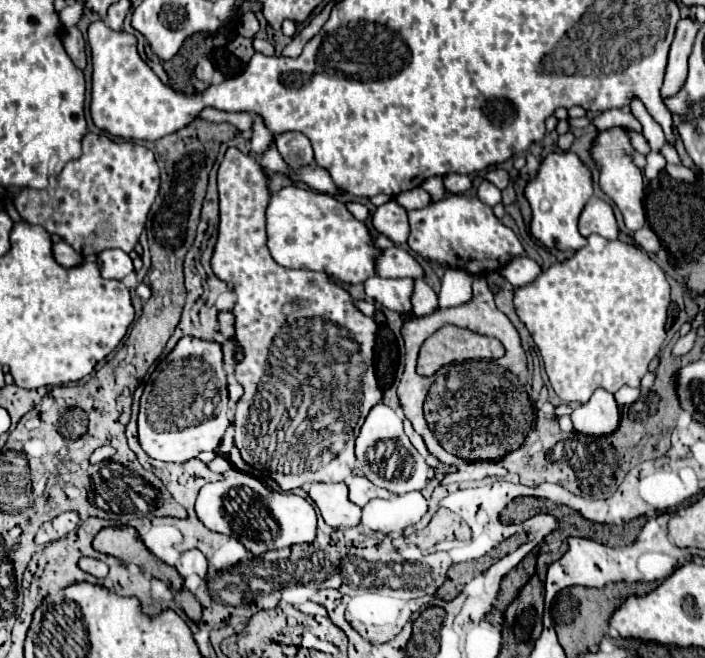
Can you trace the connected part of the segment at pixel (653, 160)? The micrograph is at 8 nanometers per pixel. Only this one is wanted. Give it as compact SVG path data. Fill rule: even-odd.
M650 153L646 159L648 161L646 161L646 167L644 167L644 175L646 175L646 179L656 179L658 173L664 169L666 159L660 153Z

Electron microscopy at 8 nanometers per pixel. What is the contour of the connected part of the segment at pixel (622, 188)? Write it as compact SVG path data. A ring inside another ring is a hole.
M622 127L602 131L598 135L596 143L594 143L594 149L592 149L594 159L600 165L600 185L602 185L604 193L610 199L614 199L614 203L622 211L626 227L630 231L638 231L647 222L643 201L645 186L642 185L642 173L640 173L640 169L632 163L632 153L634 153L634 147L630 145L630 139L628 139L628 135L624 133Z

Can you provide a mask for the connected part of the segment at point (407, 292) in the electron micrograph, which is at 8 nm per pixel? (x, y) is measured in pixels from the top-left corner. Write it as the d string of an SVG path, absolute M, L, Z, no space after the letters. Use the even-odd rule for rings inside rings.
M374 275L364 283L366 295L396 313L410 313L410 297L414 293L414 279L384 279Z

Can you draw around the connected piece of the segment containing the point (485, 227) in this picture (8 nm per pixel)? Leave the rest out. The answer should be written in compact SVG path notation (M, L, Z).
M450 195L438 203L430 203L426 209L410 211L410 237L408 245L430 261L444 263L448 267L460 267L474 271L500 269L504 263L520 255L520 241L512 229L504 227L492 213L492 207L482 205L476 197Z

